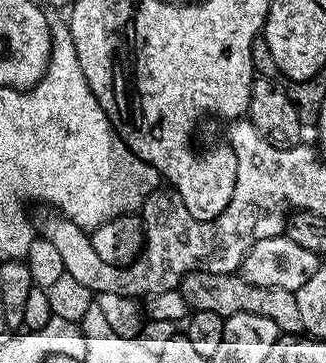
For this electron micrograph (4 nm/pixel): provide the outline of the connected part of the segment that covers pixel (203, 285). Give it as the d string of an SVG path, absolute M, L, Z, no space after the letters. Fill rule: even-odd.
M194 270L183 277L181 298L191 305L192 311L217 312L217 316L221 316L224 320L234 314L249 312L253 316L269 316L269 320L273 320L273 324L277 324L277 328L284 335L299 336L304 333L301 312L297 312L294 290L261 288L257 284L249 284L238 273L214 274L208 270Z

